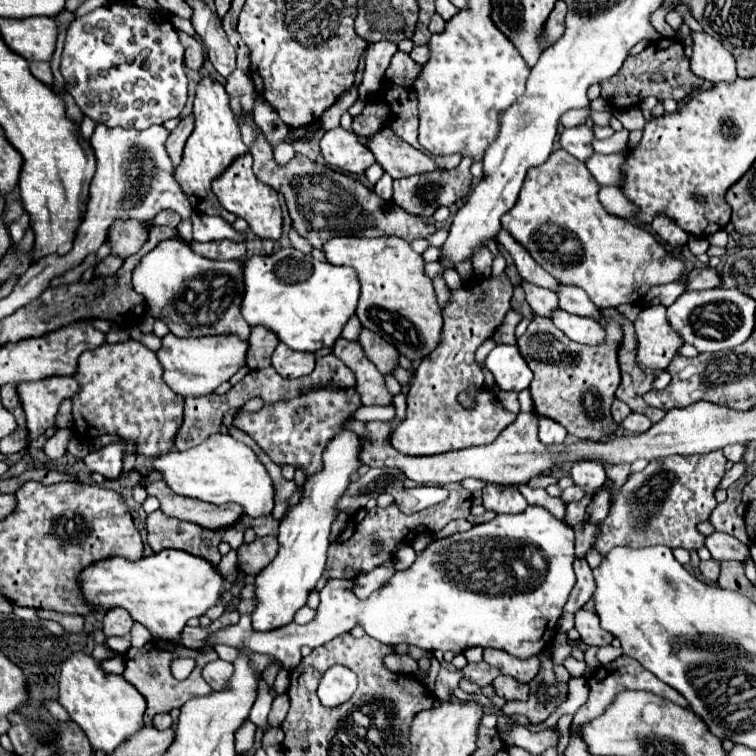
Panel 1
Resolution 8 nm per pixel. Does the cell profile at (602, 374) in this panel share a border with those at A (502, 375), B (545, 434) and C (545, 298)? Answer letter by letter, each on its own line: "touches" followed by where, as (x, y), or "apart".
A: touches (527, 364)
B: touches (556, 421)
C: touches (541, 315)

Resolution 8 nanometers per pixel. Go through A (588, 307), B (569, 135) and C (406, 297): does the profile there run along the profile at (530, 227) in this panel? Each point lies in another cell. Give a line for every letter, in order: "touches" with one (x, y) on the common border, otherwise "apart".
A: touches (583, 290)
B: touches (572, 155)
C: apart

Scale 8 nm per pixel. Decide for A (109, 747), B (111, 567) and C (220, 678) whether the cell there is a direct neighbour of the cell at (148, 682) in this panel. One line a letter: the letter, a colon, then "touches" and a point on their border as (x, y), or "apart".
A: touches (139, 692)
B: touches (163, 638)
C: touches (203, 676)

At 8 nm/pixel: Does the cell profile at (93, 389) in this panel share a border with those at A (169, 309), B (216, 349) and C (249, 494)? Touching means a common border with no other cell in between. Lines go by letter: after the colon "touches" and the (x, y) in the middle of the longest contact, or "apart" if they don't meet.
A: apart
B: touches (163, 379)
C: touches (163, 454)

